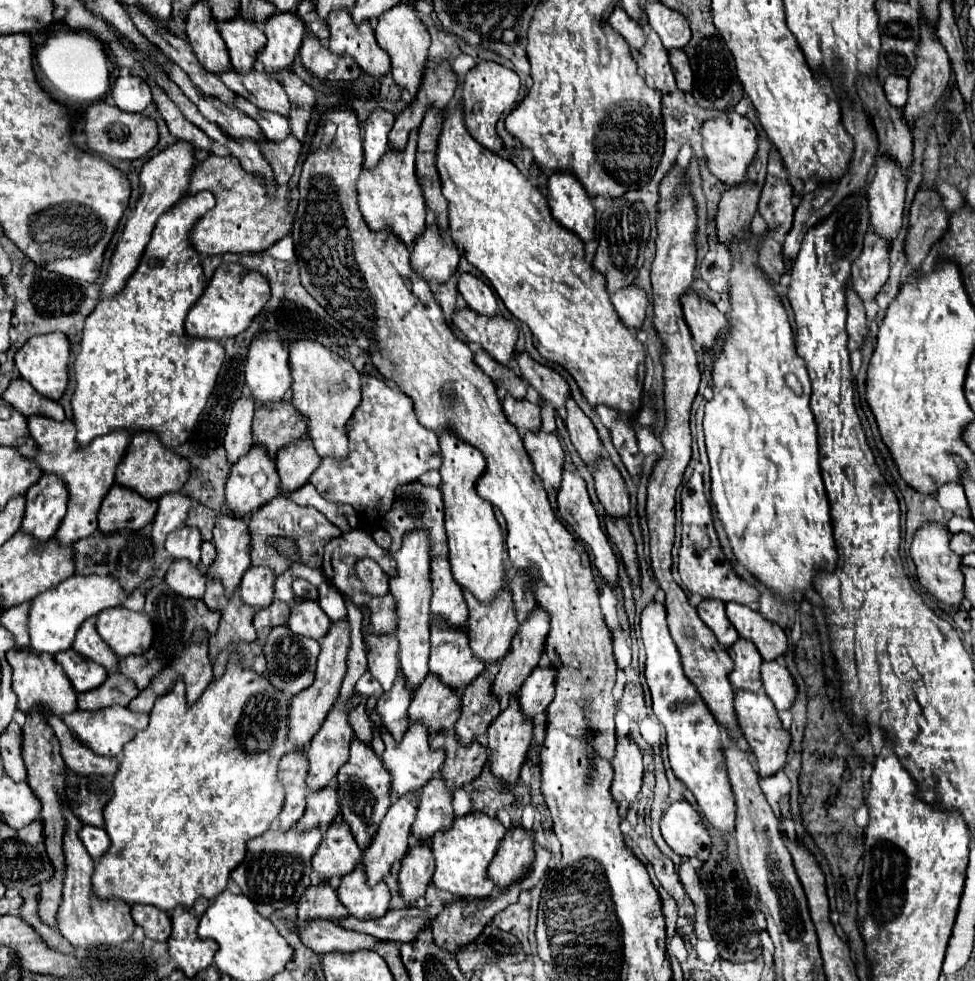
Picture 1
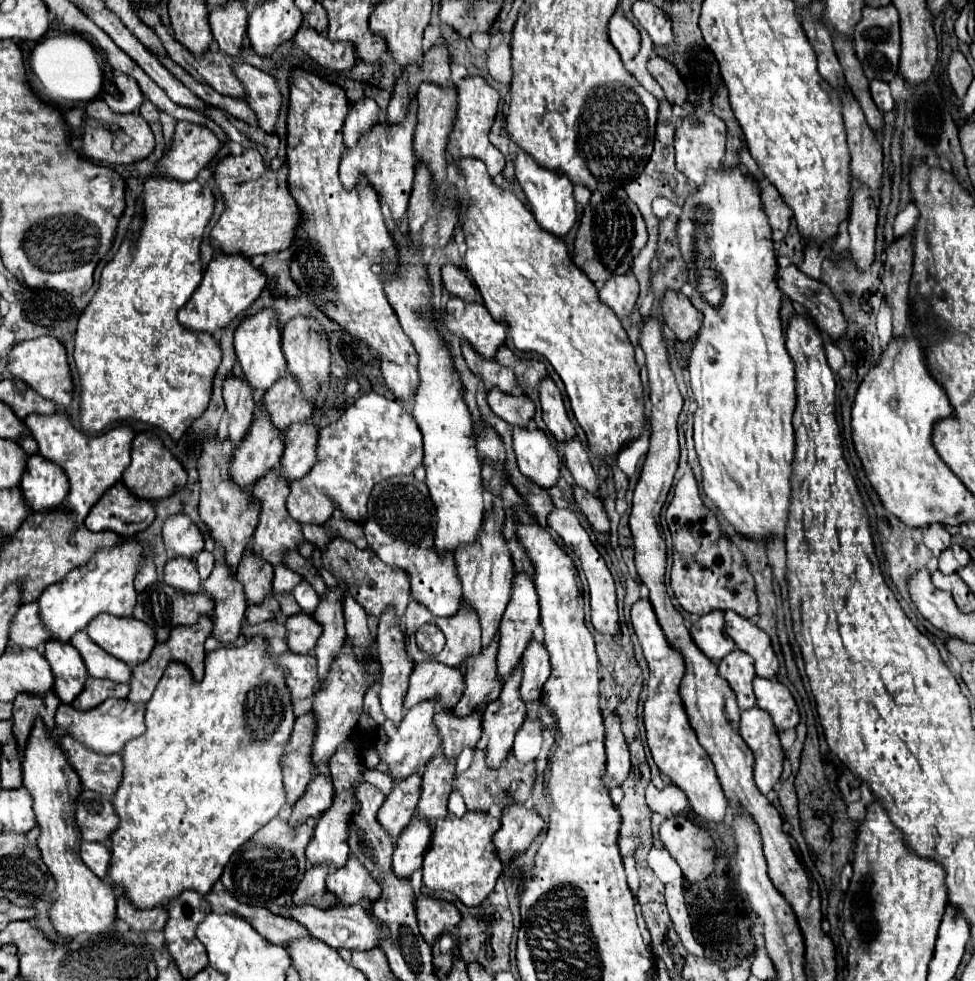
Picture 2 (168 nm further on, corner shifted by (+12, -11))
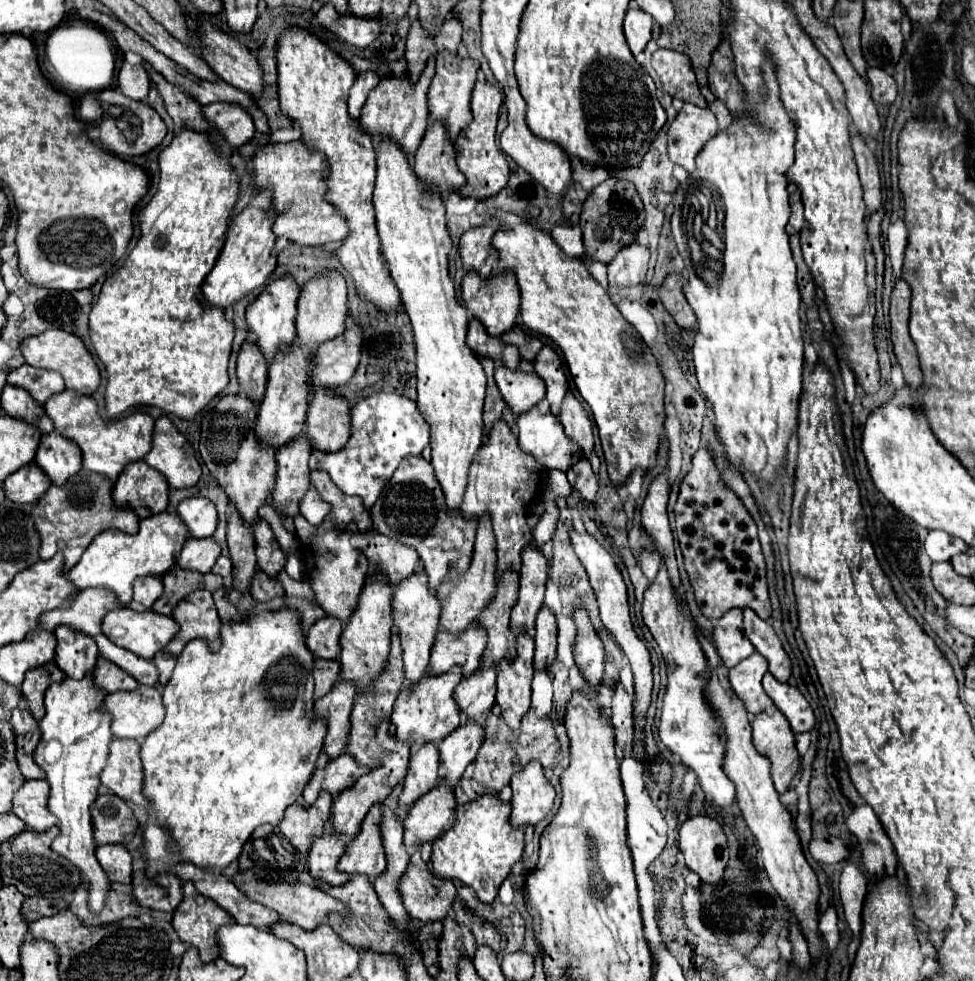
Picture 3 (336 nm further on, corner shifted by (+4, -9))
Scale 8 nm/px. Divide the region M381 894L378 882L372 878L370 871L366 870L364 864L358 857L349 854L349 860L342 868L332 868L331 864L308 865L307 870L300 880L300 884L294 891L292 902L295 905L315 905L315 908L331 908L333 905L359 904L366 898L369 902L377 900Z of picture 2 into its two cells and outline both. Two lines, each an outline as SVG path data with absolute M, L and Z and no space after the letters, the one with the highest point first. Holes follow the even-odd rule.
M351 853L342 868L329 870L325 885L337 897L337 904L346 906L359 904L364 898L372 903L381 894L379 883L372 878L358 857Z
M331 864L308 865L307 870L294 891L292 902L295 905L315 905L315 908L331 908L337 904L337 897L328 891L326 876L332 869Z

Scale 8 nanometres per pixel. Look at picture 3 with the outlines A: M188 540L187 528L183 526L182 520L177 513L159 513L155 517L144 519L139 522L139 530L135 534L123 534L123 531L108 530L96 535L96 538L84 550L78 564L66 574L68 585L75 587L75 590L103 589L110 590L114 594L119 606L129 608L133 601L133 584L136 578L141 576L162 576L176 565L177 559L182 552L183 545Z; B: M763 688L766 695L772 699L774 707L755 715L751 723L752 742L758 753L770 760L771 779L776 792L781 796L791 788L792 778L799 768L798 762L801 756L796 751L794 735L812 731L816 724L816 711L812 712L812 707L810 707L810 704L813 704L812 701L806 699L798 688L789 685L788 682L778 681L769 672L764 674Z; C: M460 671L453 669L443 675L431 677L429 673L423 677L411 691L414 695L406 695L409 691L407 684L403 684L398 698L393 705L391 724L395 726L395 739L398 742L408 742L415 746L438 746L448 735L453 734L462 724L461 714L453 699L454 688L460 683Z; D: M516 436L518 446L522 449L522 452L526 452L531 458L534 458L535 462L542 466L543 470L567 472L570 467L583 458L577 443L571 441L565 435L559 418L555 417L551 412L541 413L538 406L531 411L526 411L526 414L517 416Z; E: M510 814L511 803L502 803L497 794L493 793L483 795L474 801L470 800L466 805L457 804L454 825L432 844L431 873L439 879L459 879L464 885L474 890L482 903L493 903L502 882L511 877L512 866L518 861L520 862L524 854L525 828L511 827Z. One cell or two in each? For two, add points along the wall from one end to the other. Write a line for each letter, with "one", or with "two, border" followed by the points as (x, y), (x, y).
A: one
B: two, border (774, 708), (777, 708), (783, 714), (794, 734)
C: one
D: one
E: one

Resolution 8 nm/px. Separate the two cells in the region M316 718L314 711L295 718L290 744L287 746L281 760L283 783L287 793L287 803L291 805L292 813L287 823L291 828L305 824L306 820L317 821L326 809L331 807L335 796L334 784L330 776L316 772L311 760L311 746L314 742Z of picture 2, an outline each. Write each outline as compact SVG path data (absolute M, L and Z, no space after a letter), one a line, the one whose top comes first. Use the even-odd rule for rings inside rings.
M314 711L295 718L290 744L281 760L283 783L287 793L287 803L294 805L308 783L316 774L315 764L311 760L311 746L314 742L316 718Z
M316 772L302 797L291 805L292 813L287 823L291 828L297 828L305 824L306 820L317 821L331 807L334 796L334 784L331 784L330 776Z

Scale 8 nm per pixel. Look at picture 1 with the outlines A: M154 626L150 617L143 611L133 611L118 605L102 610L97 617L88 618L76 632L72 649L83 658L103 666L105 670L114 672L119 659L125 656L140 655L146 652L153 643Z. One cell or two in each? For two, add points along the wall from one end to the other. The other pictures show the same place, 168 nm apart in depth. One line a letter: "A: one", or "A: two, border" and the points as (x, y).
A: two, border (97, 617), (94, 625), (95, 630), (118, 659)

